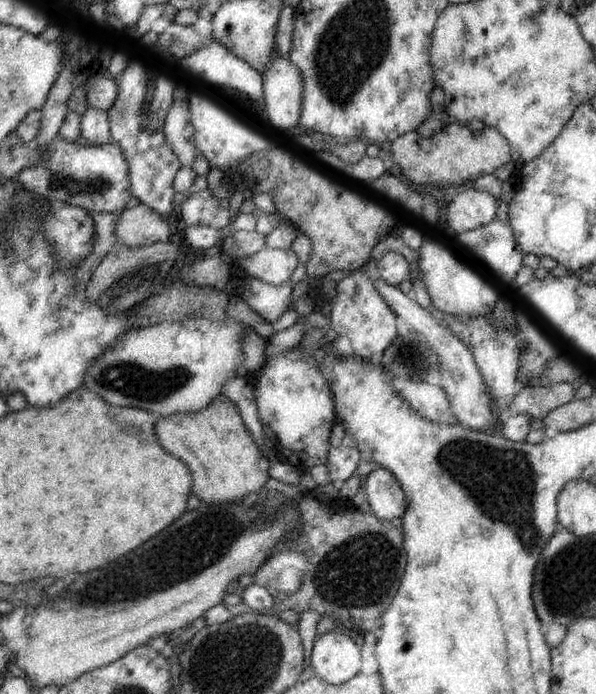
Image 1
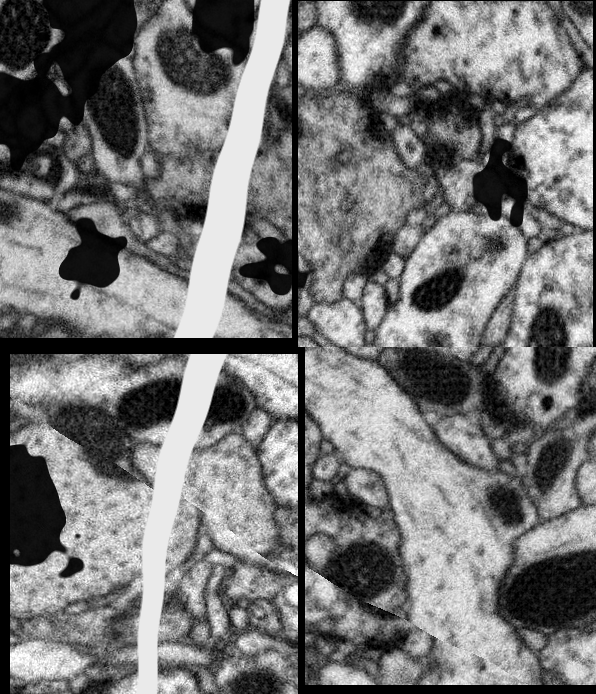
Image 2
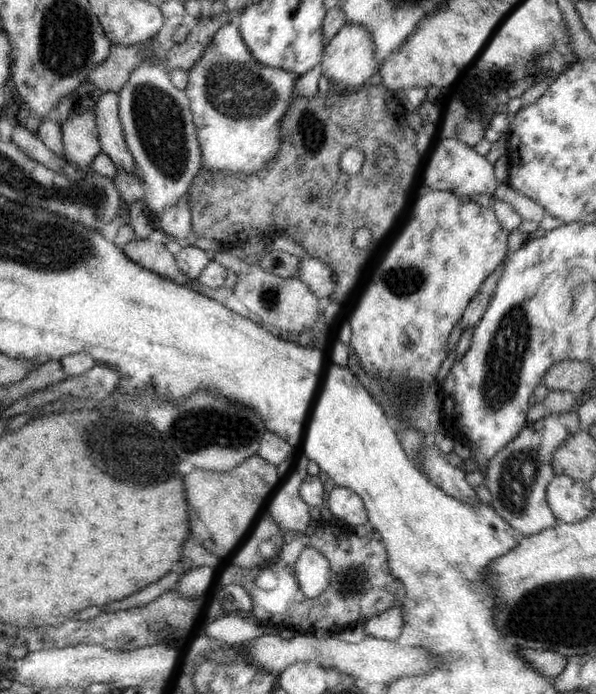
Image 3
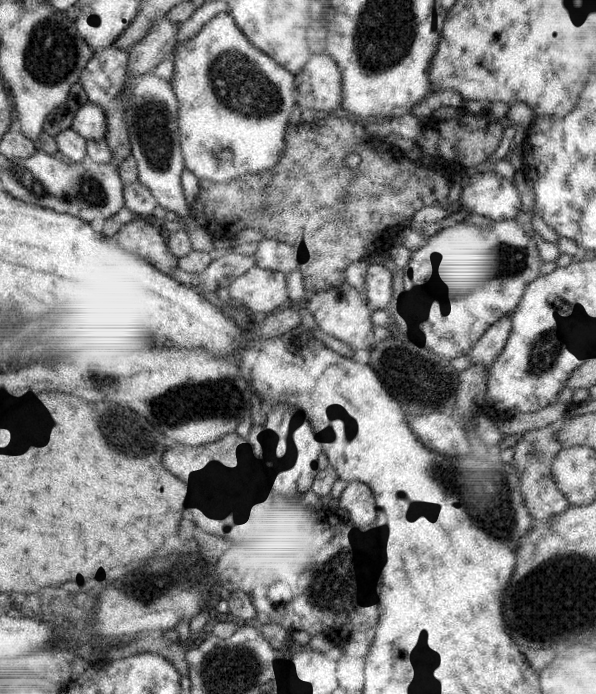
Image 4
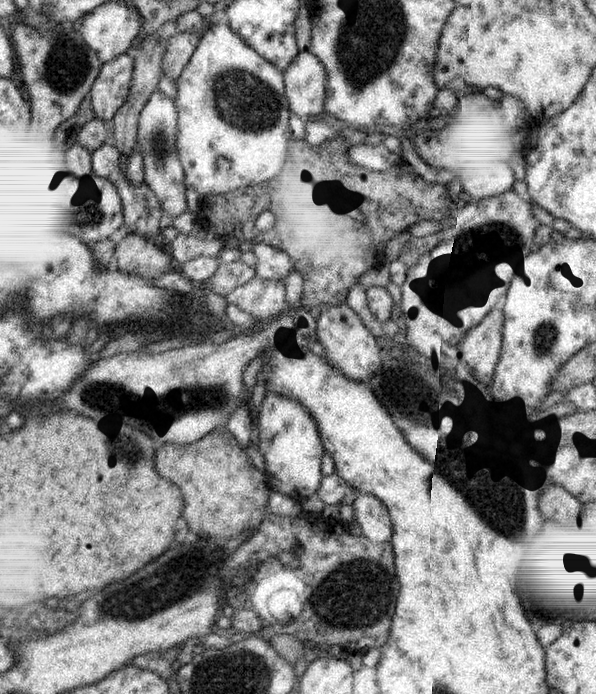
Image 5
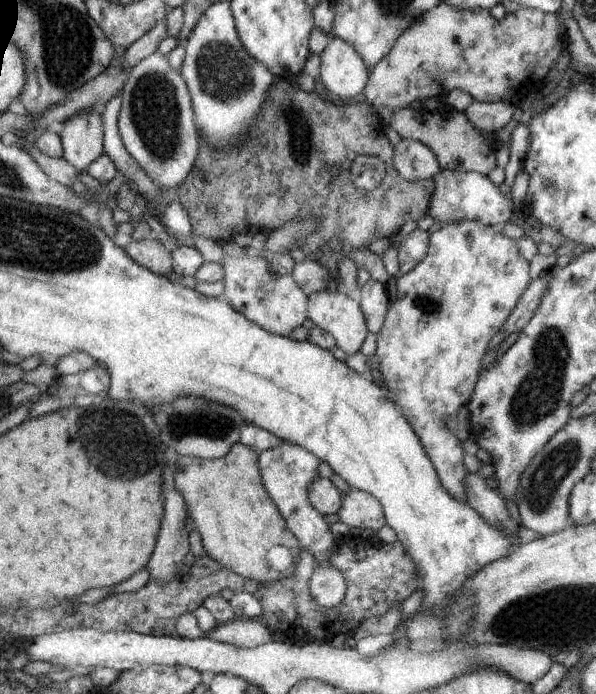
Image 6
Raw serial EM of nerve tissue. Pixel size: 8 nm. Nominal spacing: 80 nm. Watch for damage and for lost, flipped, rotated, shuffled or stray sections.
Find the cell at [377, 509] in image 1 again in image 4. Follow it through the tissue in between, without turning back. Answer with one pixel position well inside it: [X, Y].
[356, 498]

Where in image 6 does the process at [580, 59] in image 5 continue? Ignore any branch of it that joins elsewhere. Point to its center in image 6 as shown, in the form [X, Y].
[446, 48]

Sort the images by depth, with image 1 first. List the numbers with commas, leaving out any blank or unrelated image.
1, 5, 4, 2, 3, 6

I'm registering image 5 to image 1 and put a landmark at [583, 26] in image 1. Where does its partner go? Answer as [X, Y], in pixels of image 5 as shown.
[593, 0]

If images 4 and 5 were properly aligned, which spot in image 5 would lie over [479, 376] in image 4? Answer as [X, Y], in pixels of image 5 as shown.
[481, 371]

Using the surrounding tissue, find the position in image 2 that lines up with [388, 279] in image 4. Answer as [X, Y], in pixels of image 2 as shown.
[384, 292]

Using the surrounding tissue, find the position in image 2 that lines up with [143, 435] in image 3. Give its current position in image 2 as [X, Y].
[98, 422]

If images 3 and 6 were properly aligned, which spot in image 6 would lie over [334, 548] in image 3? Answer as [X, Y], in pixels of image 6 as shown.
[349, 554]

